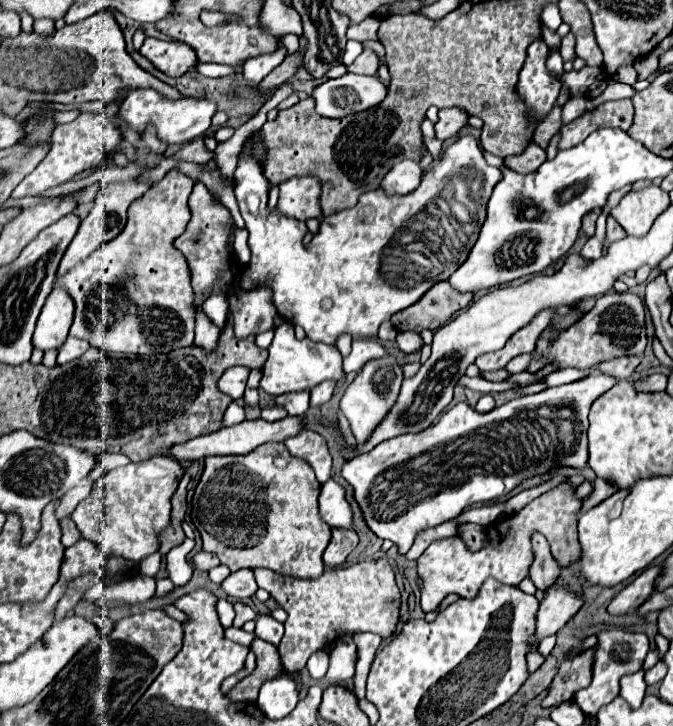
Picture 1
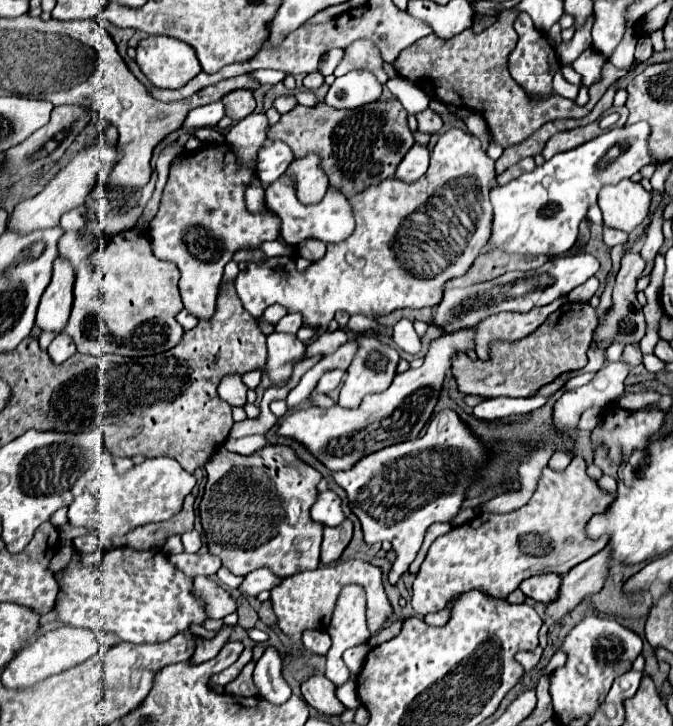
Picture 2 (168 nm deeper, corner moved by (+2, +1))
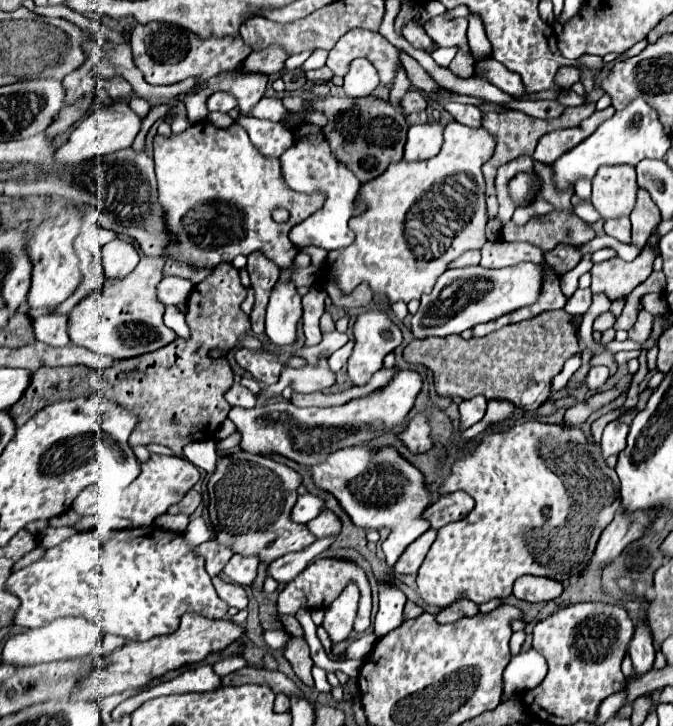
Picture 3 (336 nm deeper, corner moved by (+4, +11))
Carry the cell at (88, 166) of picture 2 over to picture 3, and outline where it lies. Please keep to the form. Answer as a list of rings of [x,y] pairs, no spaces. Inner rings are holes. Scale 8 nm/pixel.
[[[112,103],[110,107],[102,107],[94,111],[72,131],[68,143],[58,149],[56,161],[62,165],[74,165],[74,163],[92,159],[96,155],[108,155],[108,153],[126,149],[134,143],[138,131],[140,131],[140,117],[126,103]]]

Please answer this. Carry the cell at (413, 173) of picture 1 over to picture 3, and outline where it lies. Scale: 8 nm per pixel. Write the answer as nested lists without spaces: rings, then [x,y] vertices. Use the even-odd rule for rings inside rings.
[[[438,121],[412,125],[408,129],[404,159],[406,161],[418,161],[418,159],[430,159],[430,157],[438,155],[440,147],[444,143],[442,131],[444,131],[444,125]]]

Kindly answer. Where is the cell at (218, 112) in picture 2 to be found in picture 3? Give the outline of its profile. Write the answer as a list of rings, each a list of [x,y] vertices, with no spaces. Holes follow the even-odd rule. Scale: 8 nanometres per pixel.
[[[214,93],[208,99],[208,109],[210,111],[222,111],[222,113],[230,113],[232,109],[238,107],[236,97],[228,95],[228,93]]]

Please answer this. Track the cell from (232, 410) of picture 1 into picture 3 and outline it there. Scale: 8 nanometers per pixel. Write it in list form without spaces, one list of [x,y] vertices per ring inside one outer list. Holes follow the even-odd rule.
[[[400,371],[382,389],[366,397],[352,399],[338,407],[294,407],[290,401],[270,401],[264,407],[231,409],[228,419],[240,433],[240,449],[254,455],[280,455],[300,465],[318,465],[328,453],[344,447],[354,447],[370,441],[372,437],[390,433],[392,427],[402,425],[414,399],[422,387],[416,371]]]

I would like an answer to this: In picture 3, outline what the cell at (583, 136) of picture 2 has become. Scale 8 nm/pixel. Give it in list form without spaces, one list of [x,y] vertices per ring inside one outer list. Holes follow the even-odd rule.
[[[608,107],[604,111],[594,111],[588,119],[582,121],[582,125],[578,125],[576,129],[560,129],[556,133],[544,135],[534,151],[534,161],[540,161],[544,165],[552,165],[558,157],[562,157],[564,153],[568,153],[570,149],[574,149],[580,141],[584,141],[584,137],[590,137],[596,127],[604,121],[610,119],[614,115],[614,109]]]

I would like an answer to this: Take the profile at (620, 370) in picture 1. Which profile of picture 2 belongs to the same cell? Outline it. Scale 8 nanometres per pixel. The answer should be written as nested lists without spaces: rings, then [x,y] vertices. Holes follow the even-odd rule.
[[[630,345],[630,347],[624,347],[624,353],[622,353],[622,361],[626,361],[630,367],[638,367],[642,363],[642,353],[640,353],[640,347],[638,345]]]

